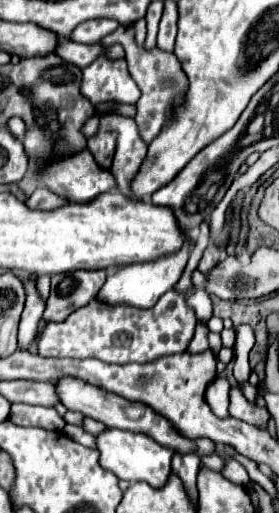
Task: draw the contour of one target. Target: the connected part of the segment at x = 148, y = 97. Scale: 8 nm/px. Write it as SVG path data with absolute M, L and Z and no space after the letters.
M119 24L119 28L105 36L101 44L121 44L125 48L125 60L129 64L129 74L135 78L135 84L141 90L141 98L137 100L137 114L135 122L139 128L141 140L149 142L157 138L157 132L165 126L165 120L169 120L169 112L173 112L173 102L181 104L181 96L187 92L187 76L181 68L181 62L175 54L163 52L159 48L147 50L145 46L139 46L135 42L135 26L133 24Z

